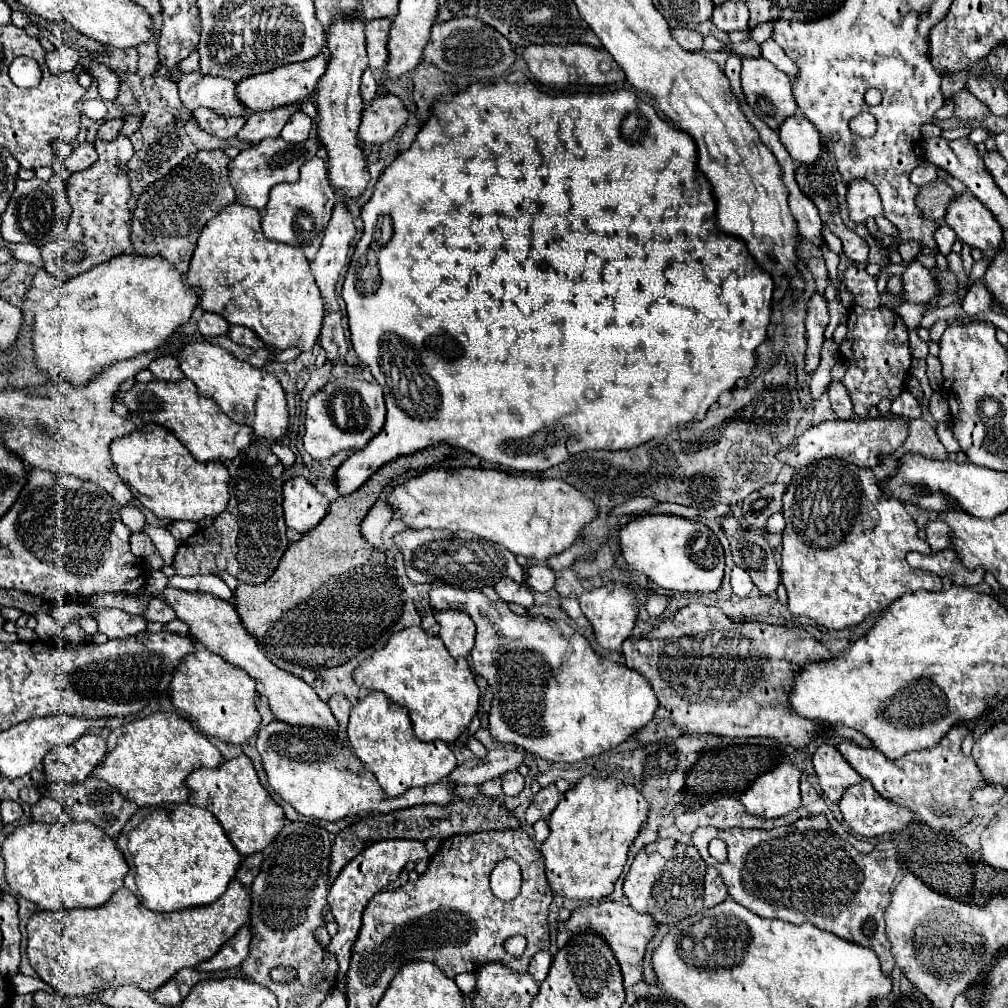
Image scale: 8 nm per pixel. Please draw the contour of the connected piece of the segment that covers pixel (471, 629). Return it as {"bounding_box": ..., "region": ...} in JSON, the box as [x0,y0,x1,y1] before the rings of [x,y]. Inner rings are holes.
{"bounding_box":[434,610,476,658],"region":[[[434,610],[434,618],[440,624],[440,636],[454,658],[468,656],[474,648],[476,626],[462,610]]]}

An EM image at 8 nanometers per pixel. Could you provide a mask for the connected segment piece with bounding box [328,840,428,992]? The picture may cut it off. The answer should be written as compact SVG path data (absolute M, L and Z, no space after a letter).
M380 840L370 844L370 848L362 850L358 856L354 856L338 874L338 878L330 884L330 892L328 892L328 904L332 910L332 916L338 924L338 934L330 940L328 950L334 952L336 960L338 960L338 973L336 984L340 986L342 992L346 992L346 976L348 972L348 964L350 964L350 948L358 936L358 930L362 926L362 910L366 908L366 904L370 902L370 898L384 890L390 882L394 882L400 874L400 870L410 862L410 860L424 860L428 858L426 846L424 842L418 840Z

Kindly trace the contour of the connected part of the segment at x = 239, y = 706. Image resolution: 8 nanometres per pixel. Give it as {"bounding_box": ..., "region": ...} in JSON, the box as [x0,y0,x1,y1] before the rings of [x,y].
{"bounding_box":[172,648,262,744],"region":[[[198,648],[178,664],[172,678],[172,704],[186,712],[206,736],[230,744],[246,742],[262,720],[256,710],[254,678],[206,648]]]}

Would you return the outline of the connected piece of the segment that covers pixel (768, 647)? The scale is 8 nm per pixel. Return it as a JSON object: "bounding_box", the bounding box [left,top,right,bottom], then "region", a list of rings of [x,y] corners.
{"bounding_box":[622,604,832,748],"region":[[[690,604],[680,608],[674,616],[666,618],[650,632],[630,636],[622,644],[622,652],[626,666],[644,674],[660,700],[660,708],[654,720],[634,736],[644,744],[662,738],[676,738],[688,732],[690,734],[710,732],[718,736],[744,736],[744,738],[768,736],[780,740],[782,744],[804,748],[814,738],[824,736],[826,724],[818,724],[818,720],[806,720],[804,716],[798,716],[788,704],[788,696],[794,686],[794,674],[802,668],[802,664],[832,658],[832,652],[816,638],[812,638],[804,628],[772,626],[754,620],[734,622],[716,606]]]}

